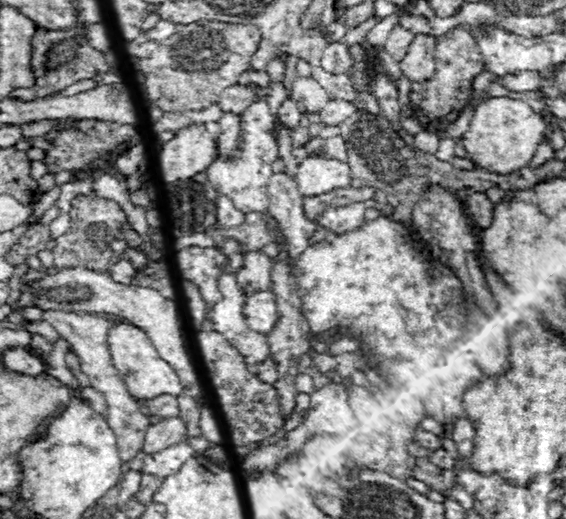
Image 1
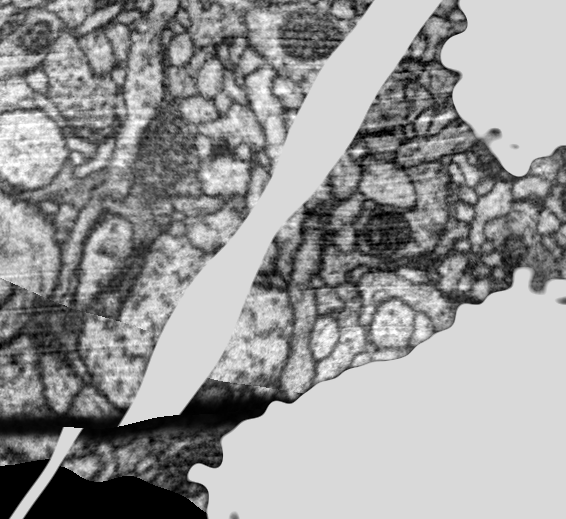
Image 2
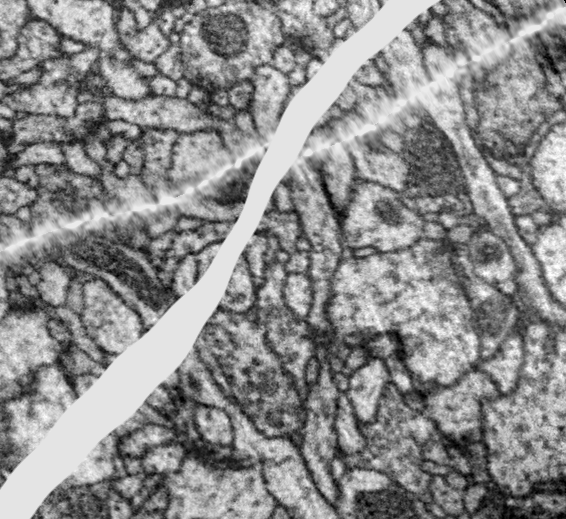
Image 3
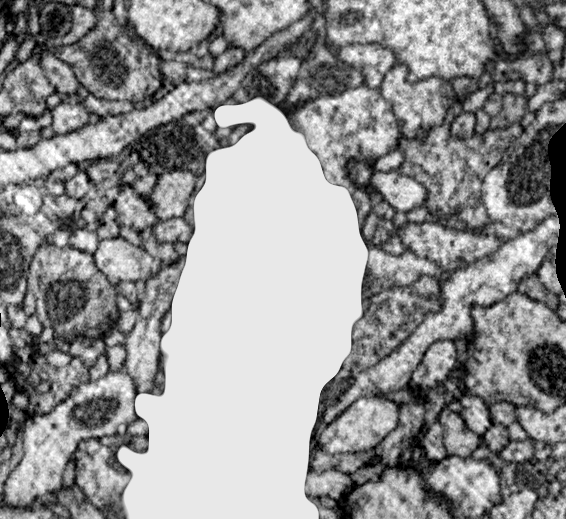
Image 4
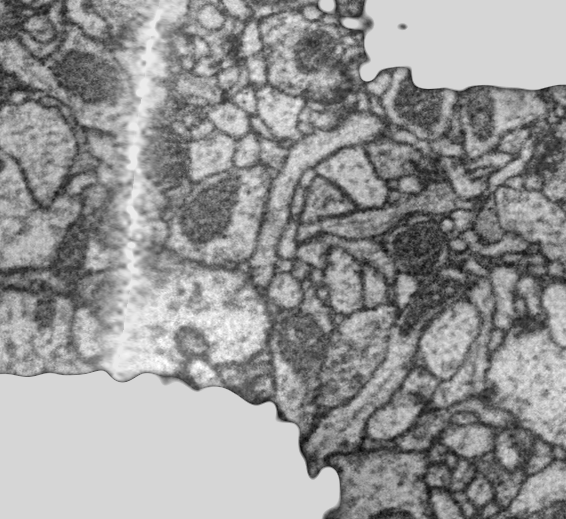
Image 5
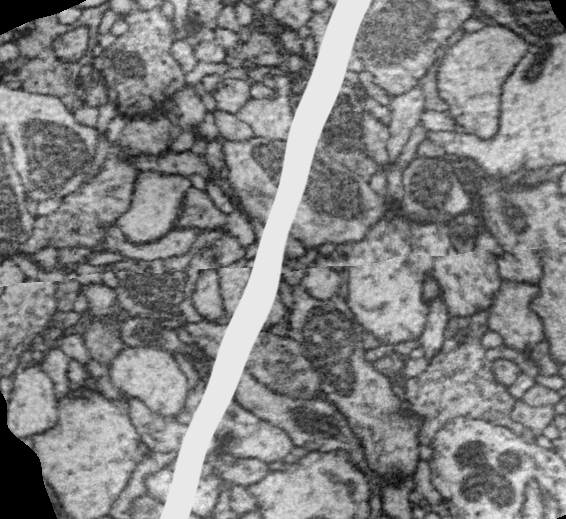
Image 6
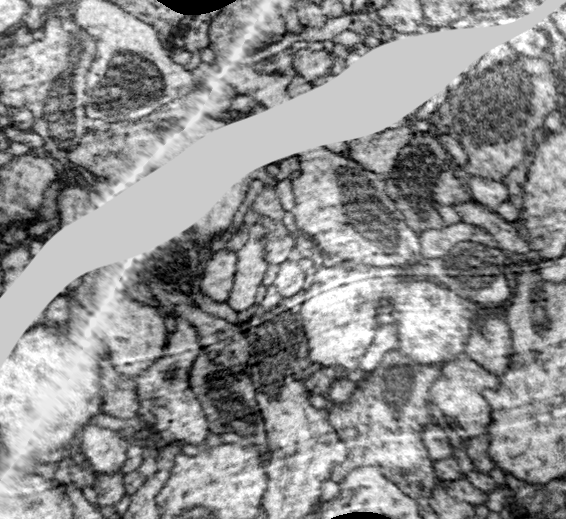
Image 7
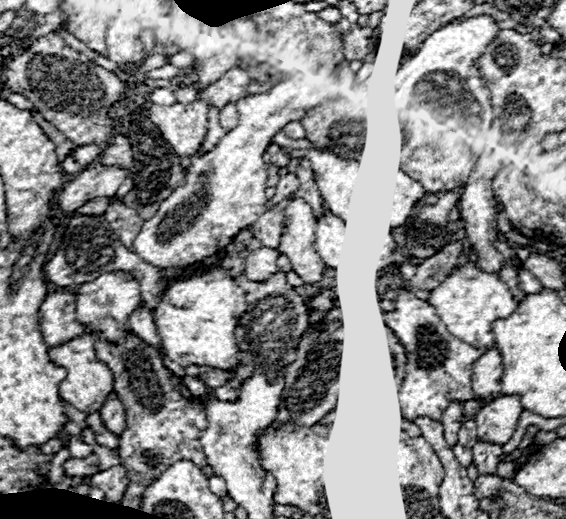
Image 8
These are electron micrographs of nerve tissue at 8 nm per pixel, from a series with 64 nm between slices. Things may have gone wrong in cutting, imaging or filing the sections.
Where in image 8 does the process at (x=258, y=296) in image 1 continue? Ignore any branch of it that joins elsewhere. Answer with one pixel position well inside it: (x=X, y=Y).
(x=260, y=265)

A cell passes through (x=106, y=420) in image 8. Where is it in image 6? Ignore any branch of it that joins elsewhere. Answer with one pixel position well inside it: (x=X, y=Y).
(x=507, y=373)

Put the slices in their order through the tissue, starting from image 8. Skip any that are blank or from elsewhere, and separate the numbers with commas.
8, 7, 6, 5, 4, 3, 2, 1

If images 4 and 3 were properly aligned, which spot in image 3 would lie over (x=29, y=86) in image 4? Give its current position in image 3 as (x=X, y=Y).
(x=467, y=28)

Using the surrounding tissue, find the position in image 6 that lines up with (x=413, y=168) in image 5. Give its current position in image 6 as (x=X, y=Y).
(x=87, y=214)

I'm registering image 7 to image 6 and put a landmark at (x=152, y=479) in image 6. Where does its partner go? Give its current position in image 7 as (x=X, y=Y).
(x=96, y=437)

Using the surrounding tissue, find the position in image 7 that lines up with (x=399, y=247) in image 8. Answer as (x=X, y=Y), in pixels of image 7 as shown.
(x=200, y=273)

